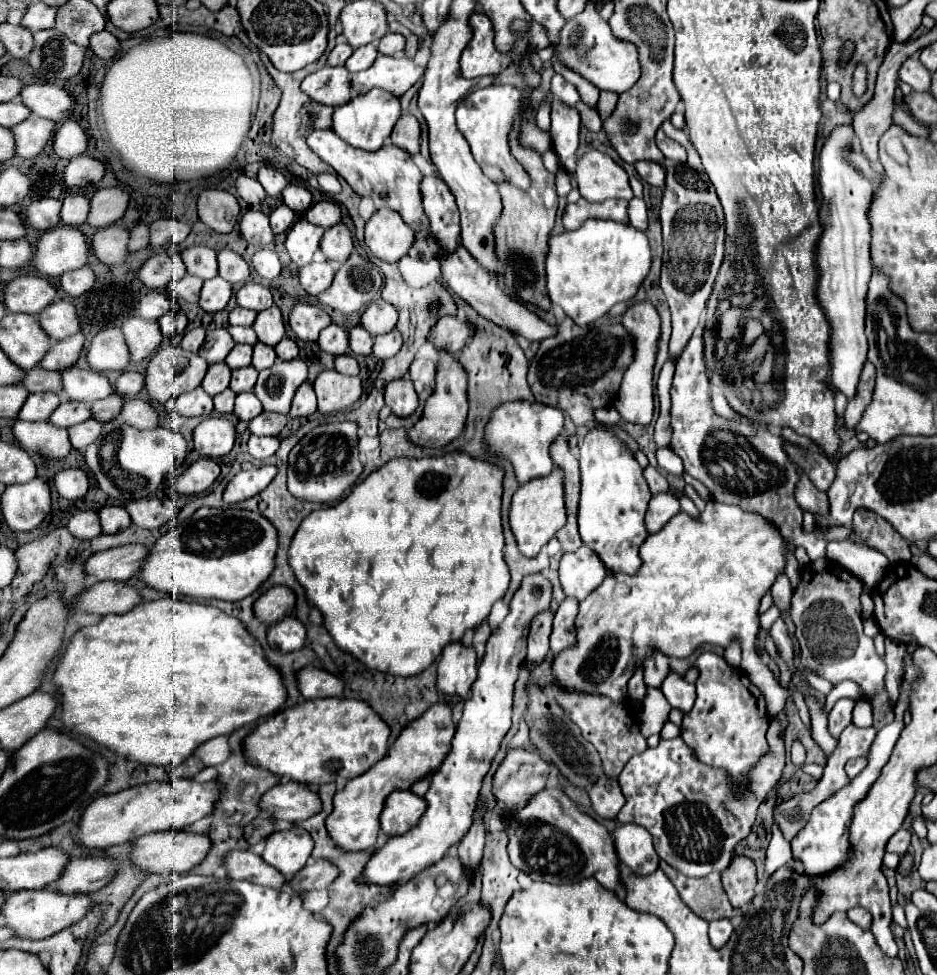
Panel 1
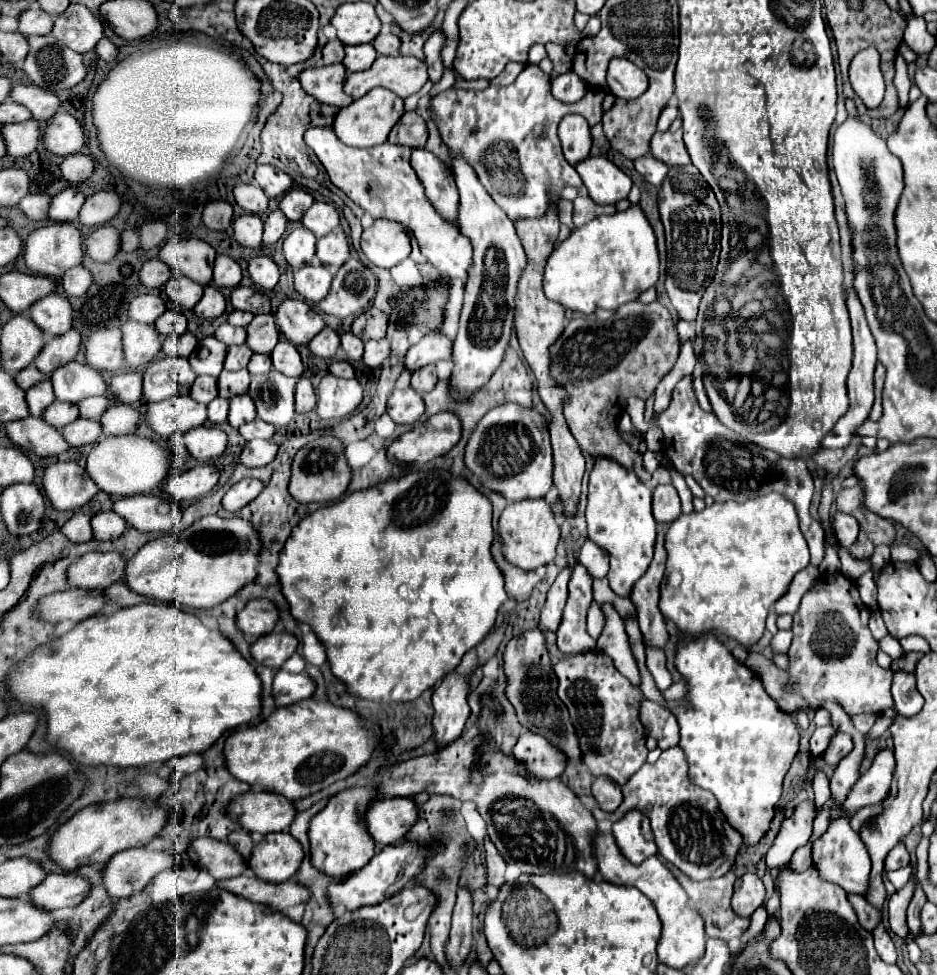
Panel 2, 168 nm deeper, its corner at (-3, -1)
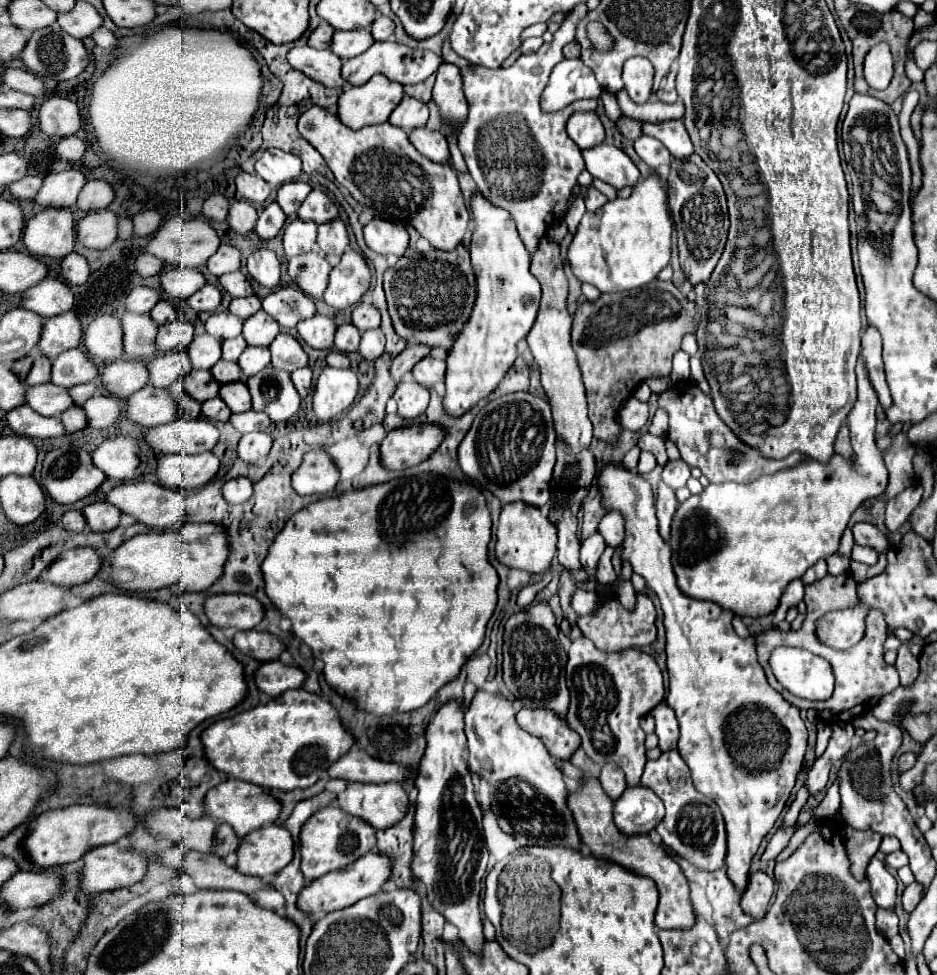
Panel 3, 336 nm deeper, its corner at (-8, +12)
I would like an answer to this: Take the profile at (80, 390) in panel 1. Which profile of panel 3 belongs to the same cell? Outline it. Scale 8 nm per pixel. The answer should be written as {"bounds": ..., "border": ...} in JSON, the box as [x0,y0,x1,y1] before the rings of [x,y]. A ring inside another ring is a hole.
{"bounds":[51,348,97,388],"border":[[[79,348],[65,350],[53,360],[51,382],[57,384],[57,386],[71,388],[71,386],[77,386],[77,384],[93,382],[95,376],[97,376],[95,364]]]}

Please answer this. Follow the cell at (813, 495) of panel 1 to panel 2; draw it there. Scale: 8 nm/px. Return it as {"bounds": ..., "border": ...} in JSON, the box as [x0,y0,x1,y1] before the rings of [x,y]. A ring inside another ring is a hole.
{"bounds":[834,511,858,547],"border":[[[836,511],[834,513],[834,531],[836,531],[836,537],[840,541],[842,547],[850,547],[850,543],[854,543],[854,539],[858,537],[858,523],[852,515],[848,513],[842,513],[842,511]]]}

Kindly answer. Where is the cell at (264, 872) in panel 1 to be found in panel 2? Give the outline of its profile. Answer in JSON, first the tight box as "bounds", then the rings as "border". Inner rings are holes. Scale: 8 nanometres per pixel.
{"bounds":[190,837,248,881],"border":[[[202,837],[202,839],[196,839],[190,843],[190,851],[196,851],[202,867],[216,881],[238,877],[238,875],[242,875],[244,869],[248,869],[246,859],[230,843]]]}

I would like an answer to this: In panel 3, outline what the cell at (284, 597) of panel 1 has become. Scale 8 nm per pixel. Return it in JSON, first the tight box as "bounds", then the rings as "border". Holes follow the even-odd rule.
{"bounds":[203,594,263,630],"border":[[[211,594],[203,600],[205,614],[215,628],[251,630],[263,618],[263,606],[245,594]]]}

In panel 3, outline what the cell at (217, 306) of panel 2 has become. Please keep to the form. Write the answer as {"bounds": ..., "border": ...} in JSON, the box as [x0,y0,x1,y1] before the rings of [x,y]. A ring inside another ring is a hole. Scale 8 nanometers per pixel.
{"bounds":[187,284,221,312],"border":[[[205,284],[199,292],[195,292],[191,298],[187,298],[187,304],[195,312],[213,312],[221,304],[221,292],[217,286]]]}

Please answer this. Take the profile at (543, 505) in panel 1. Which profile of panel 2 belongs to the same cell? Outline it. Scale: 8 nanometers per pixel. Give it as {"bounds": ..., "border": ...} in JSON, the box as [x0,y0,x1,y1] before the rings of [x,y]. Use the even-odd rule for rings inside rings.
{"bounds":[498,499,560,571],"border":[[[522,499],[510,503],[504,509],[498,527],[500,527],[500,537],[504,541],[504,555],[512,565],[532,571],[540,565],[548,565],[554,559],[556,545],[560,539],[560,527],[546,499]]]}

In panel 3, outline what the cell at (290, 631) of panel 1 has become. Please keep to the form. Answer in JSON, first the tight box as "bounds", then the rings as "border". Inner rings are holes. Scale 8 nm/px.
{"bounds":[233,630,283,662],"border":[[[247,630],[247,632],[237,632],[233,636],[233,644],[249,654],[251,658],[259,662],[269,662],[275,660],[283,652],[283,644],[279,638],[275,638],[269,632],[259,632],[259,630]]]}

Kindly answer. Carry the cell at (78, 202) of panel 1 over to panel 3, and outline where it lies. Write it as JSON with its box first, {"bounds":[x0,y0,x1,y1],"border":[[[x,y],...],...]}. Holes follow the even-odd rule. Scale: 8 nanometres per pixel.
{"bounds":[33,168,85,208],"border":[[[71,168],[65,172],[57,172],[57,174],[47,174],[37,196],[33,198],[33,202],[37,202],[39,206],[53,206],[53,208],[71,208],[77,202],[77,194],[79,190],[85,186],[85,176]]]}

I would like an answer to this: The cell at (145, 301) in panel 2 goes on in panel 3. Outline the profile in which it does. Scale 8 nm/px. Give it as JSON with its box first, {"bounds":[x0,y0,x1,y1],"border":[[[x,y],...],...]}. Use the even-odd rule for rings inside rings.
{"bounds":[125,286,159,314],"border":[[[137,286],[129,292],[127,300],[125,300],[125,308],[129,312],[137,312],[137,314],[147,314],[155,304],[159,302],[159,292],[147,286]]]}

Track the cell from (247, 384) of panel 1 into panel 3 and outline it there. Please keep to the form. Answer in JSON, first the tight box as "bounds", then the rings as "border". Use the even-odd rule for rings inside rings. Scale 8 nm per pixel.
{"bounds":[211,360,239,384],"border":[[[221,360],[211,368],[211,374],[219,384],[227,384],[227,382],[239,380],[239,366],[235,362],[223,362]]]}

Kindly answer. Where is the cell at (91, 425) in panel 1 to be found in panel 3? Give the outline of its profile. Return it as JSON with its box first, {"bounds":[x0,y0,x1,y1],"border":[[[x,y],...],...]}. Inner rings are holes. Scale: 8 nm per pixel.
{"bounds":[61,406,87,432],"border":[[[79,406],[67,408],[67,410],[61,414],[61,422],[63,422],[63,426],[65,426],[67,432],[75,432],[75,430],[81,430],[81,428],[87,426],[83,408],[79,408]]]}

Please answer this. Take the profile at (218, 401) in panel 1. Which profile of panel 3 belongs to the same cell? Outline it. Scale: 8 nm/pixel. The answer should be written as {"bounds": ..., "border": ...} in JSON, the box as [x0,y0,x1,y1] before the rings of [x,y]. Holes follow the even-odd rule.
{"bounds":[201,398,231,422],"border":[[[211,398],[201,404],[201,418],[207,418],[209,422],[227,422],[231,416],[231,410],[227,410],[227,404],[221,398]]]}

